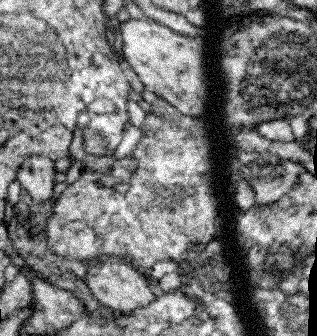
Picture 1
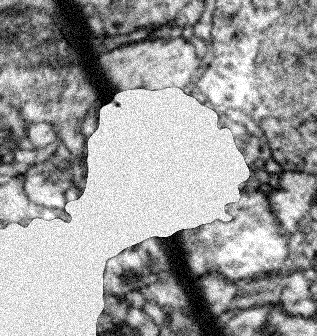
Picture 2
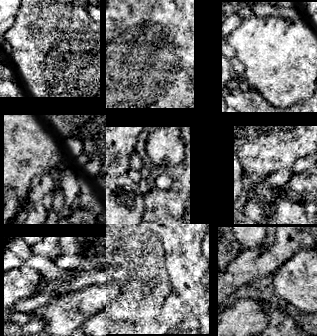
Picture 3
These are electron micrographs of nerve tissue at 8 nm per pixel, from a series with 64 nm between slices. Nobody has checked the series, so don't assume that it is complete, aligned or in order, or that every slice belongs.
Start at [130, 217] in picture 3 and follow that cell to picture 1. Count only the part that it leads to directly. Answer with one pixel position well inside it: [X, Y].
[37, 175]

